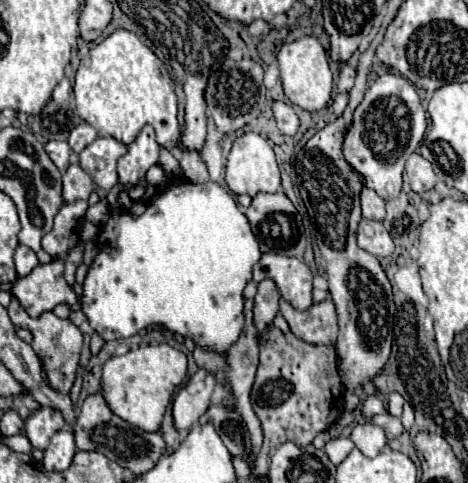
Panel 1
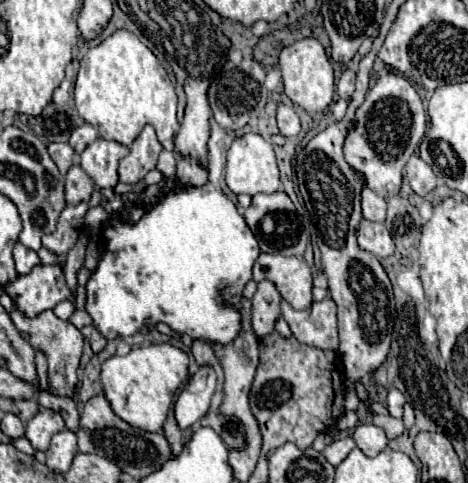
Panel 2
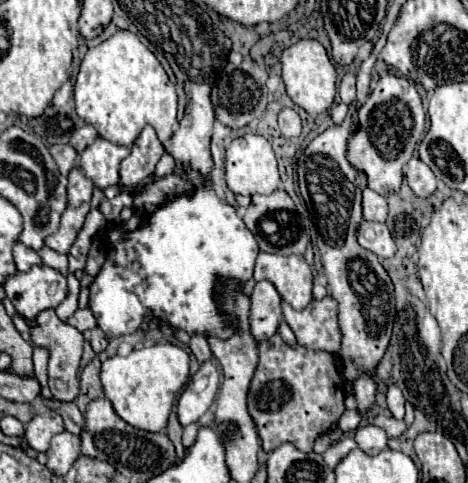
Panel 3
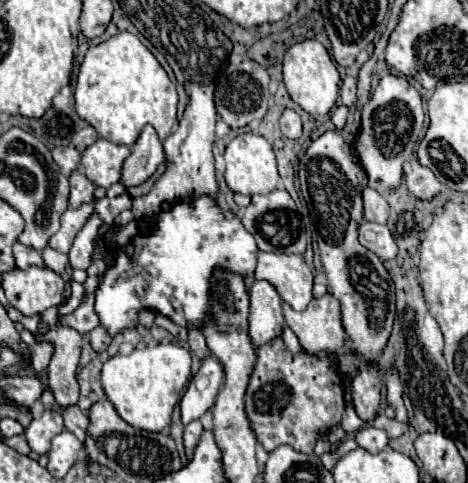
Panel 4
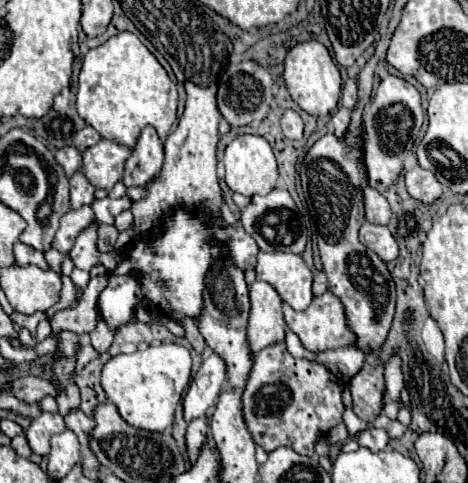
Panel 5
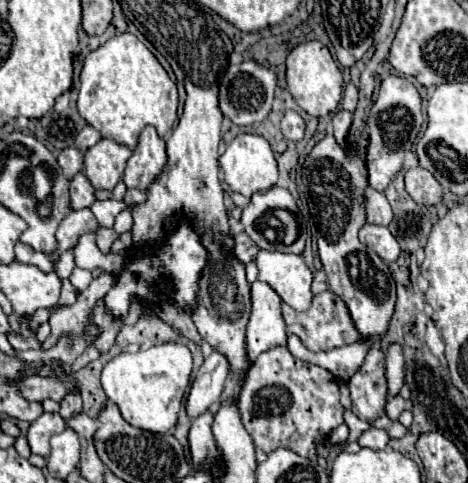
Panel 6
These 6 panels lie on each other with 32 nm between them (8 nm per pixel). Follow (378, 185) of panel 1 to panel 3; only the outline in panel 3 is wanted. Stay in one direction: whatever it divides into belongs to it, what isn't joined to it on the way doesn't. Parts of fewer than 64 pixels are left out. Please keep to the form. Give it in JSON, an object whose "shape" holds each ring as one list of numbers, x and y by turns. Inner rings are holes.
{"shape":[[384,74,376,88,368,94,368,100,358,108,358,130,348,138,346,156,350,164,362,170,368,178,368,188,388,196,400,190,402,168,412,158,416,144,424,134,424,108,414,84,402,76]]}

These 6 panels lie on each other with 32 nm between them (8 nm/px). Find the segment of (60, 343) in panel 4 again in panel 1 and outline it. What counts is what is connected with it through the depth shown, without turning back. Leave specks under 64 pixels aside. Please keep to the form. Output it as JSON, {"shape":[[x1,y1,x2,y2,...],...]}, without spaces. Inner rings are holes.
{"shape":[[12,296,12,300,10,300,8,316,14,322,14,326,20,326,20,328,26,328,26,330,32,332,32,336,34,336,32,350,36,352,36,356,44,364,44,370,46,370,46,376,48,376,48,384,54,390,68,394,72,384,74,384,74,378,76,378,78,358,80,358,80,350,82,350,82,332,78,330,78,326,72,324,70,318,66,318,66,320,56,318,52,312,46,312,40,318,32,318,32,316,26,314,26,310,22,308,22,304,20,304,20,300,16,296]]}

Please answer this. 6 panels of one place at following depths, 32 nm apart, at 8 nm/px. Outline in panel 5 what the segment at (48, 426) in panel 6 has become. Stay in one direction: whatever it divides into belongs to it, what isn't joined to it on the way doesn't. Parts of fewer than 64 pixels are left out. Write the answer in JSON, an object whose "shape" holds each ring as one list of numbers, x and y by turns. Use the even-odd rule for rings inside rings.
{"shape":[[42,412,40,416,36,416,32,420,32,424,28,426,26,430,26,438,28,438,28,444,32,448,34,454,40,454,40,456,46,456,50,452,50,438,54,434,60,434,64,432,66,426,64,426,64,418,56,412]]}

